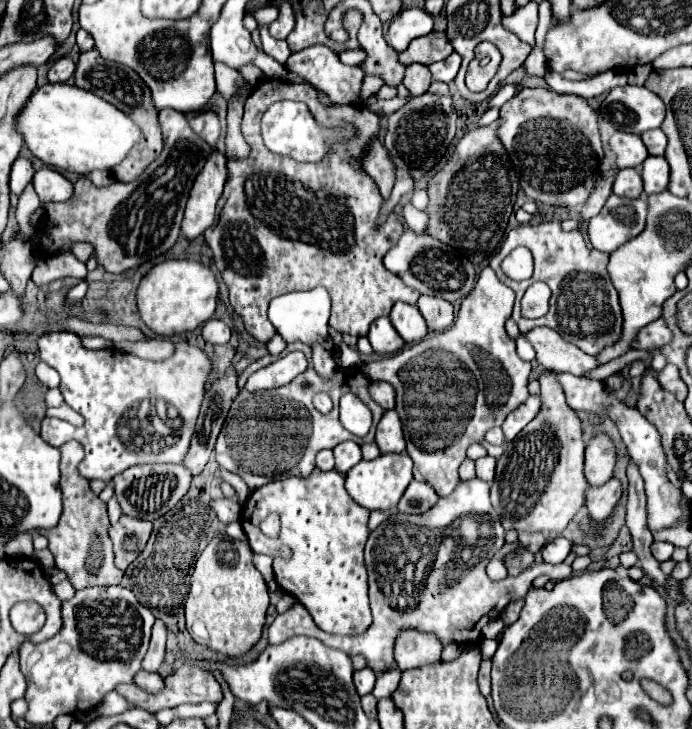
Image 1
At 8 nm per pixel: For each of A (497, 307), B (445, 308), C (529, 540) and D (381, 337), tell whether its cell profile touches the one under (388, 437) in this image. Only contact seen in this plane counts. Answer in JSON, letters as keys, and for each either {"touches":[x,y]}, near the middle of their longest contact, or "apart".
{"A":{"touches":[402,428]},"B":"apart","C":"apart","D":"apart"}

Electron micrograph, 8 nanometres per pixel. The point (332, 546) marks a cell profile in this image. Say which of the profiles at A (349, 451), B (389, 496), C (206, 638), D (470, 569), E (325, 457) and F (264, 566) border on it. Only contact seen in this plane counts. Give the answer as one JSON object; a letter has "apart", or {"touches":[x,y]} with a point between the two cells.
{"A":{"touches":[339,471]},"B":{"touches":[352,497]},"C":{"touches":[250,547]},"D":{"touches":[368,602]},"E":{"touches":[324,469]},"F":{"touches":[272,561]}}

